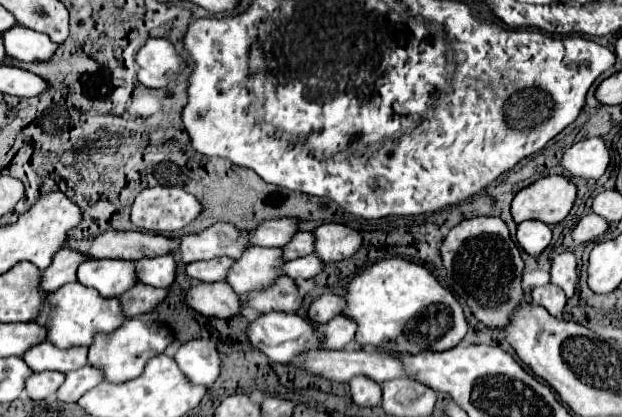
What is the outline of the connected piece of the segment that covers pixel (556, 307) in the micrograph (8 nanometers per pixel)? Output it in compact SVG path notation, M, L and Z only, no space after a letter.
M545 284L545 286L539 286L539 288L533 290L533 302L543 306L551 316L559 318L563 314L567 296L561 288L557 288L553 284Z

